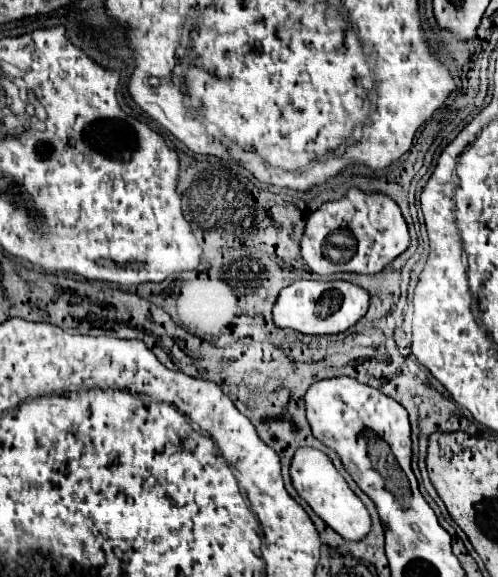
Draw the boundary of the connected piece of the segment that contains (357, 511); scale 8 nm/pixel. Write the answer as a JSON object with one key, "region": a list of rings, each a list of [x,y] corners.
{"region":[[[309,446],[297,448],[297,452],[295,452],[293,460],[291,460],[289,474],[291,474],[291,482],[293,482],[295,490],[297,490],[297,494],[341,538],[345,538],[349,542],[359,542],[371,532],[369,510],[363,506],[361,498],[349,488],[349,484],[345,482],[345,478],[339,474],[339,470],[335,468],[335,464],[331,462],[331,458],[325,452],[309,448]]]}

